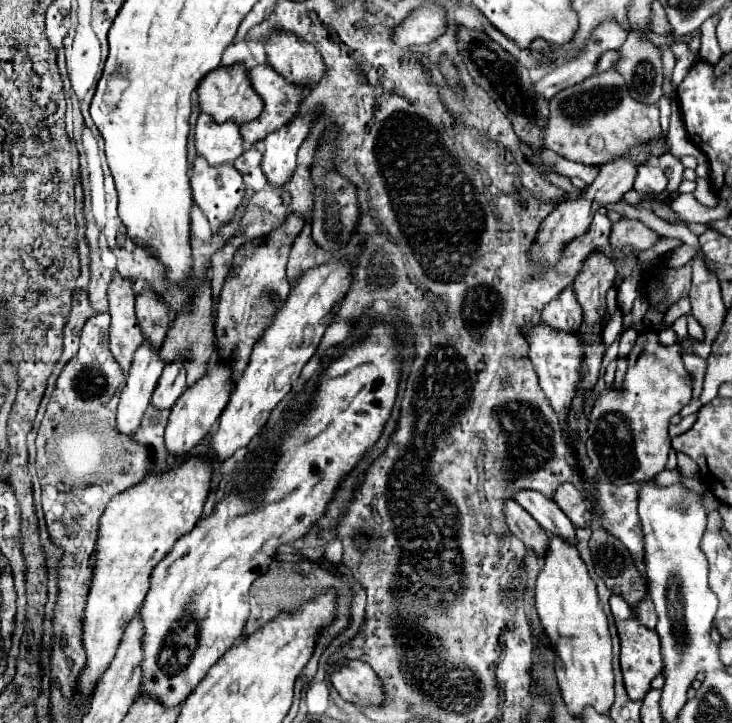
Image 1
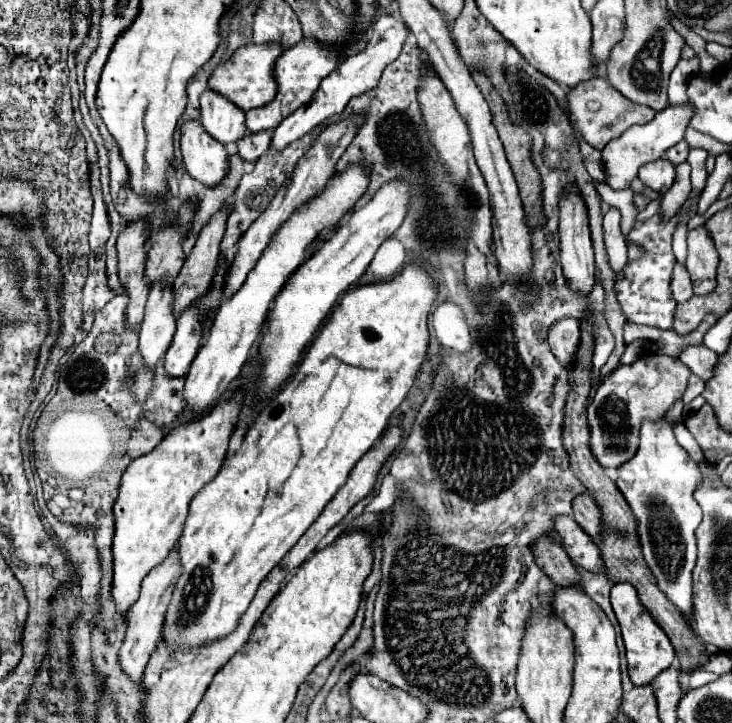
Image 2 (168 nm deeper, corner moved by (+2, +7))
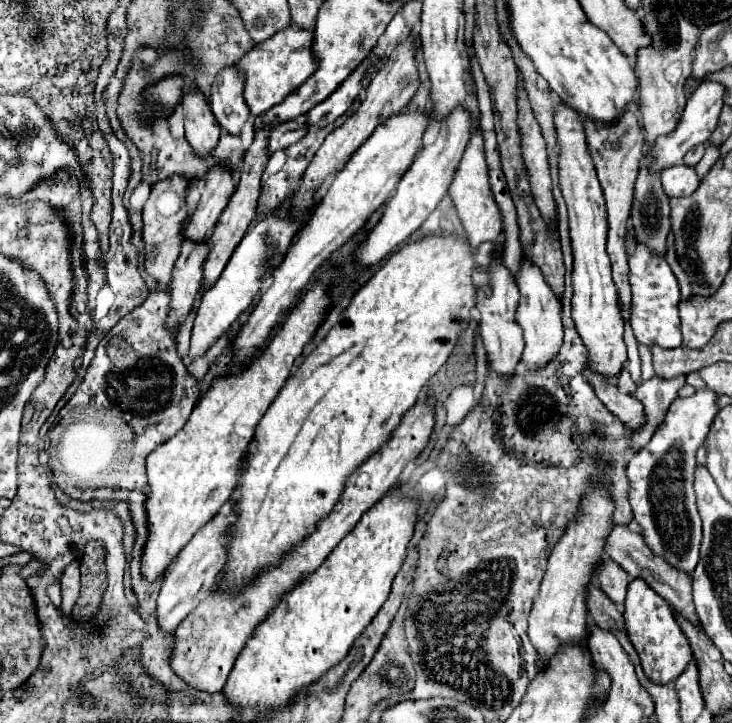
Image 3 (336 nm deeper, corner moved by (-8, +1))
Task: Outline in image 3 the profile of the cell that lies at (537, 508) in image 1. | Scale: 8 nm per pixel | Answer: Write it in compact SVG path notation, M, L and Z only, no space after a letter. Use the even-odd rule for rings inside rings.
M602 561L598 565L598 571L594 573L594 579L600 583L600 589L622 609L626 599L626 587L628 587L628 573L616 565L614 561Z

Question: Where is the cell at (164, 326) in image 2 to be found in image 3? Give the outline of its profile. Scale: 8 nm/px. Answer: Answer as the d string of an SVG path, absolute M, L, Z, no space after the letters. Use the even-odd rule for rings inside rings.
M186 241L182 245L180 257L172 271L170 281L170 297L172 309L168 315L168 325L180 325L186 315L190 313L196 293L200 291L200 277L204 267L204 257L208 257L208 243L206 241Z

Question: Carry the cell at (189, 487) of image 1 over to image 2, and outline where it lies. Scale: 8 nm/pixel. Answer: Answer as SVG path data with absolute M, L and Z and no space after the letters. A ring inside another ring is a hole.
M242 395L216 405L208 415L192 423L174 427L156 449L132 461L120 481L120 491L114 501L114 577L112 599L118 615L126 615L140 593L142 579L166 559L174 549L184 519L188 515L188 503L192 497L218 475L222 459L228 451L232 427L238 419Z

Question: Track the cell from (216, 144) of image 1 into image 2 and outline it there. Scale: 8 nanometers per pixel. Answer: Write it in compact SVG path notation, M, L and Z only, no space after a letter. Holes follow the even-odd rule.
M210 89L200 97L200 123L204 131L222 145L234 143L248 133L244 125L244 111Z

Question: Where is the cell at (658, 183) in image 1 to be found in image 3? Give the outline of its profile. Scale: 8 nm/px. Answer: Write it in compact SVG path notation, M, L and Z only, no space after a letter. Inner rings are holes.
M676 165L672 169L664 169L664 173L660 175L668 197L692 195L700 185L700 177L696 175L694 167L688 167L688 165Z

